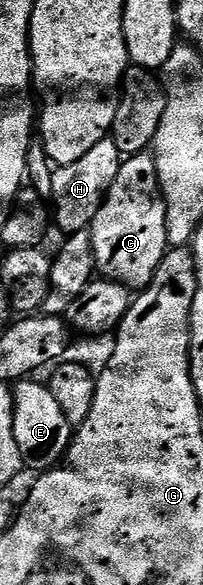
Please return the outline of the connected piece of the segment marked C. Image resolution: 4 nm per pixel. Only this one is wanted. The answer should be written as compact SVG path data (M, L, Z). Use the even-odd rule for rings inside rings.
M155 154L130 155L121 162L118 177L114 177L114 185L110 185L108 196L98 209L90 230L96 270L103 278L115 279L129 289L150 285L170 246L166 237L166 205L158 181Z

